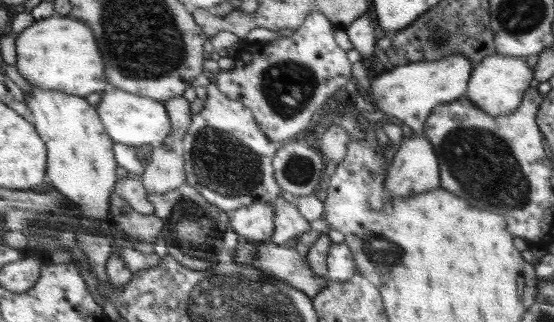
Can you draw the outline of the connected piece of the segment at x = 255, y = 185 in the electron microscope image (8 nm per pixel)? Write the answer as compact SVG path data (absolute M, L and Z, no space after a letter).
M217 79L215 83L206 82L206 88L205 106L192 115L182 140L186 183L195 187L211 205L228 214L255 202L271 202L277 209L274 235L269 239L271 243L285 244L287 239L309 231L311 227L301 211L294 203L290 204L281 197L280 185L273 177L273 155L276 155L277 147L257 129L251 110L223 94L217 86Z

